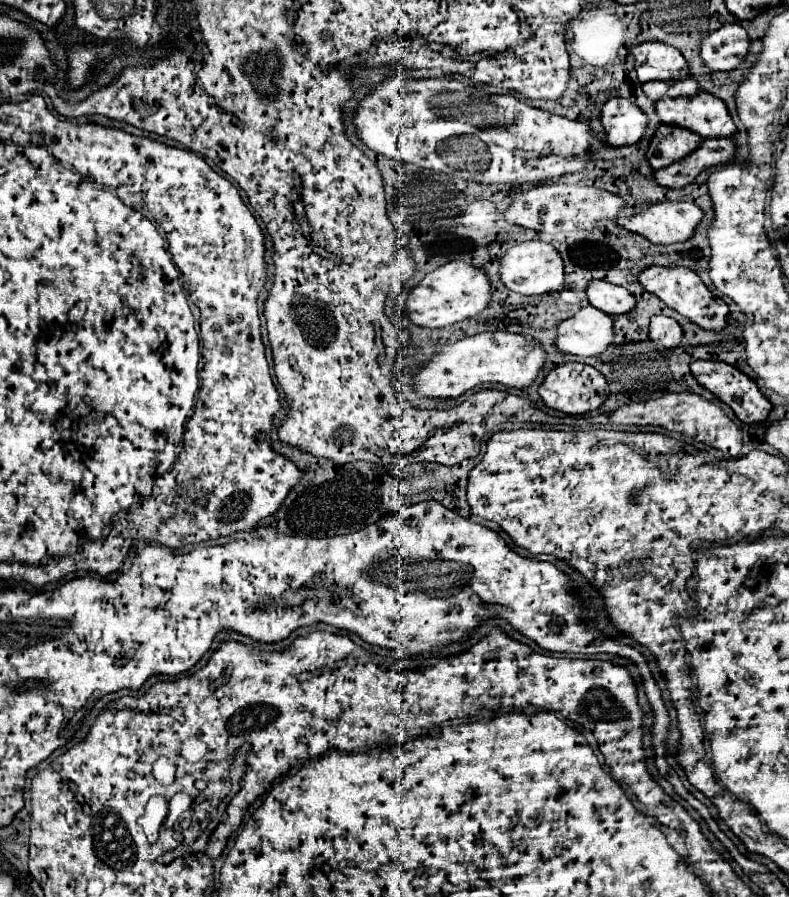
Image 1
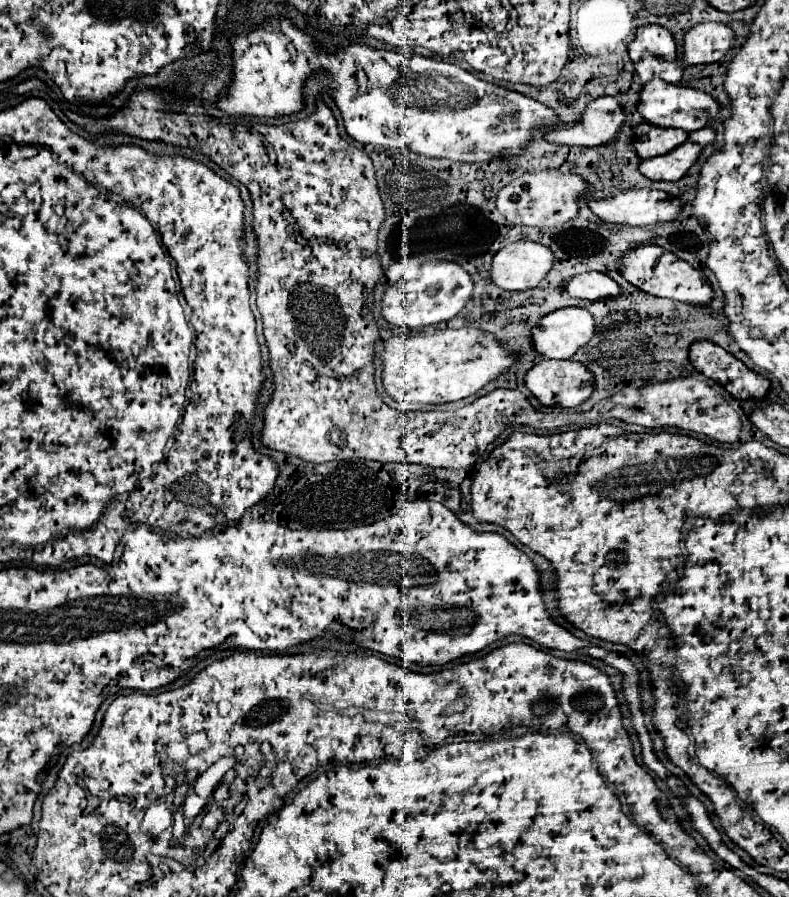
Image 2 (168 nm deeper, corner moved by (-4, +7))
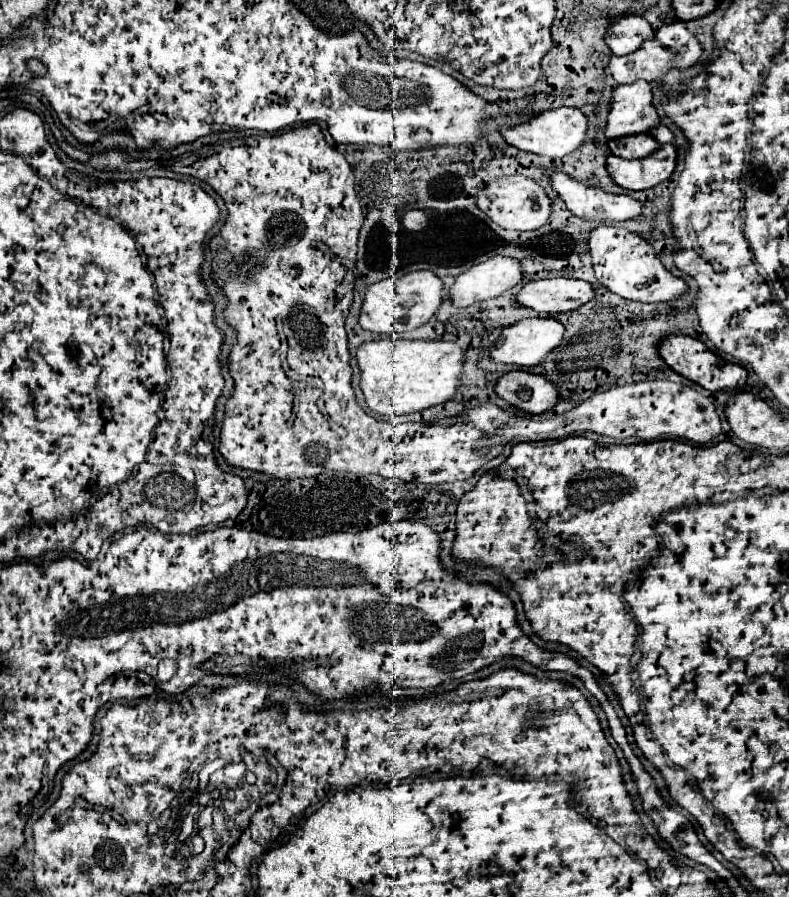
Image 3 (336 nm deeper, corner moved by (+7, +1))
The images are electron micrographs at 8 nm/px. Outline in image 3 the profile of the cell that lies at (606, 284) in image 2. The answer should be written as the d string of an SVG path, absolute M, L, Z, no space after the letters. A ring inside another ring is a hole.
M550 278L526 284L518 294L518 304L536 312L570 312L596 298L596 288L586 280Z

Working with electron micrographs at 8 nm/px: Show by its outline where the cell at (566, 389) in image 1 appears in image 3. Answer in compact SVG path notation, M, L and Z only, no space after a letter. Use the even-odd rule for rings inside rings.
M526 370L504 374L496 384L496 392L508 404L532 416L552 410L560 400L560 392L554 382L550 382L546 376Z

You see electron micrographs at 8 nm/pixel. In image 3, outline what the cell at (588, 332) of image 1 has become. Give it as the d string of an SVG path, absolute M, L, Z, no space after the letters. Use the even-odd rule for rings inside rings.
M526 318L526 320L520 320L512 326L506 326L498 338L498 346L494 346L490 350L490 358L494 362L502 362L502 364L516 364L516 366L522 366L522 368L530 368L530 366L536 366L540 364L554 348L558 348L562 344L562 338L564 338L564 324L556 318Z

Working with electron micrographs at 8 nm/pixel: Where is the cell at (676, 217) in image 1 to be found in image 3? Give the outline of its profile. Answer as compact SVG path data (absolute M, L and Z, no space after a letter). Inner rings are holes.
M546 170L552 178L552 188L564 200L566 208L578 218L596 220L596 222L624 222L638 218L644 204L630 198L628 194L610 194L598 188L584 186L568 178L560 170Z

